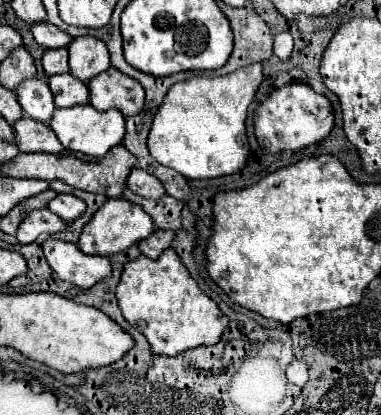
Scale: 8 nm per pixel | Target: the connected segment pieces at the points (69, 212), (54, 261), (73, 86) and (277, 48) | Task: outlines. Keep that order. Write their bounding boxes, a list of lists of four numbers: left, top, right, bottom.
[[49,194,87,222],[43,238,111,290],[49,74,89,108],[273,32,293,60]]

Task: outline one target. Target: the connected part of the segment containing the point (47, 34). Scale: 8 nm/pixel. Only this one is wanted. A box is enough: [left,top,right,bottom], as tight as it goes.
[31,22,73,48]

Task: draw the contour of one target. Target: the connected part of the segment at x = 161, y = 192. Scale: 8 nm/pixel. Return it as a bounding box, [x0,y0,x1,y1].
[127,168,165,200]

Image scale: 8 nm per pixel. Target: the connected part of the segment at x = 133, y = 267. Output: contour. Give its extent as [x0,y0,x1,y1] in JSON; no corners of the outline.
[117,248,229,356]

